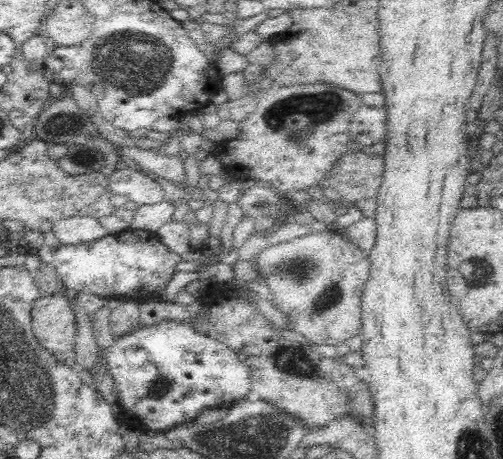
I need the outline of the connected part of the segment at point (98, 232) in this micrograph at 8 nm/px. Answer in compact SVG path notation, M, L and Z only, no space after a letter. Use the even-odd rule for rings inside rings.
M75 216L60 219L51 226L61 245L77 245L105 237L108 231L91 216Z

